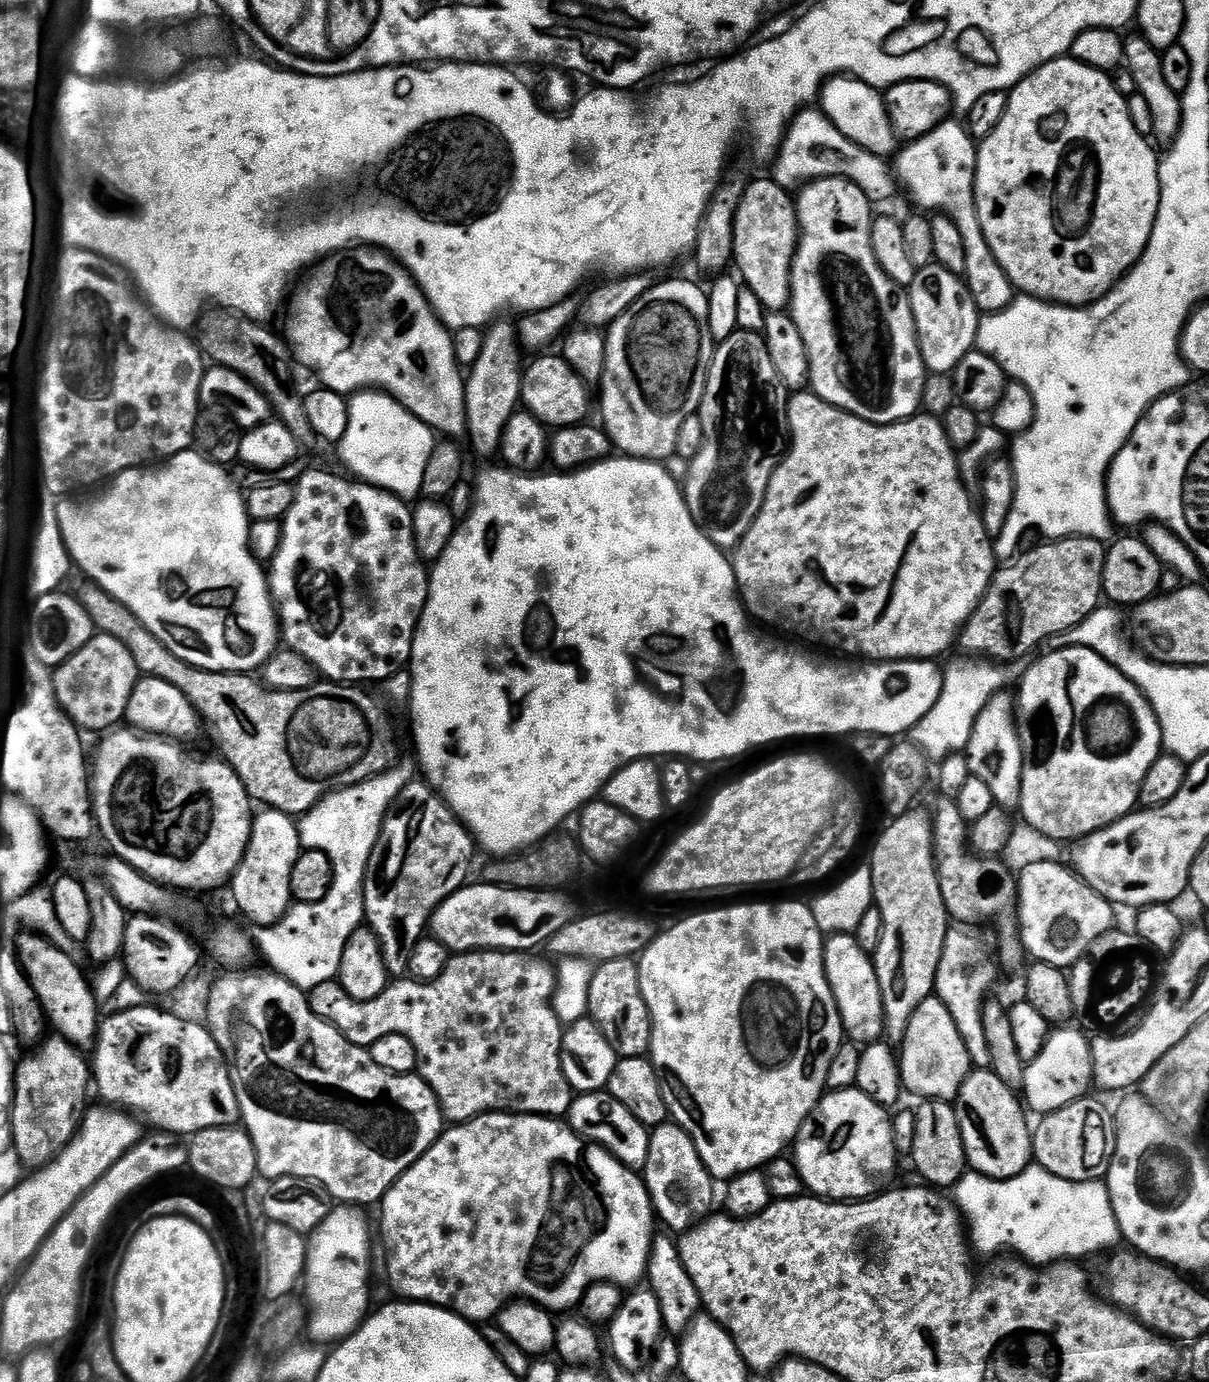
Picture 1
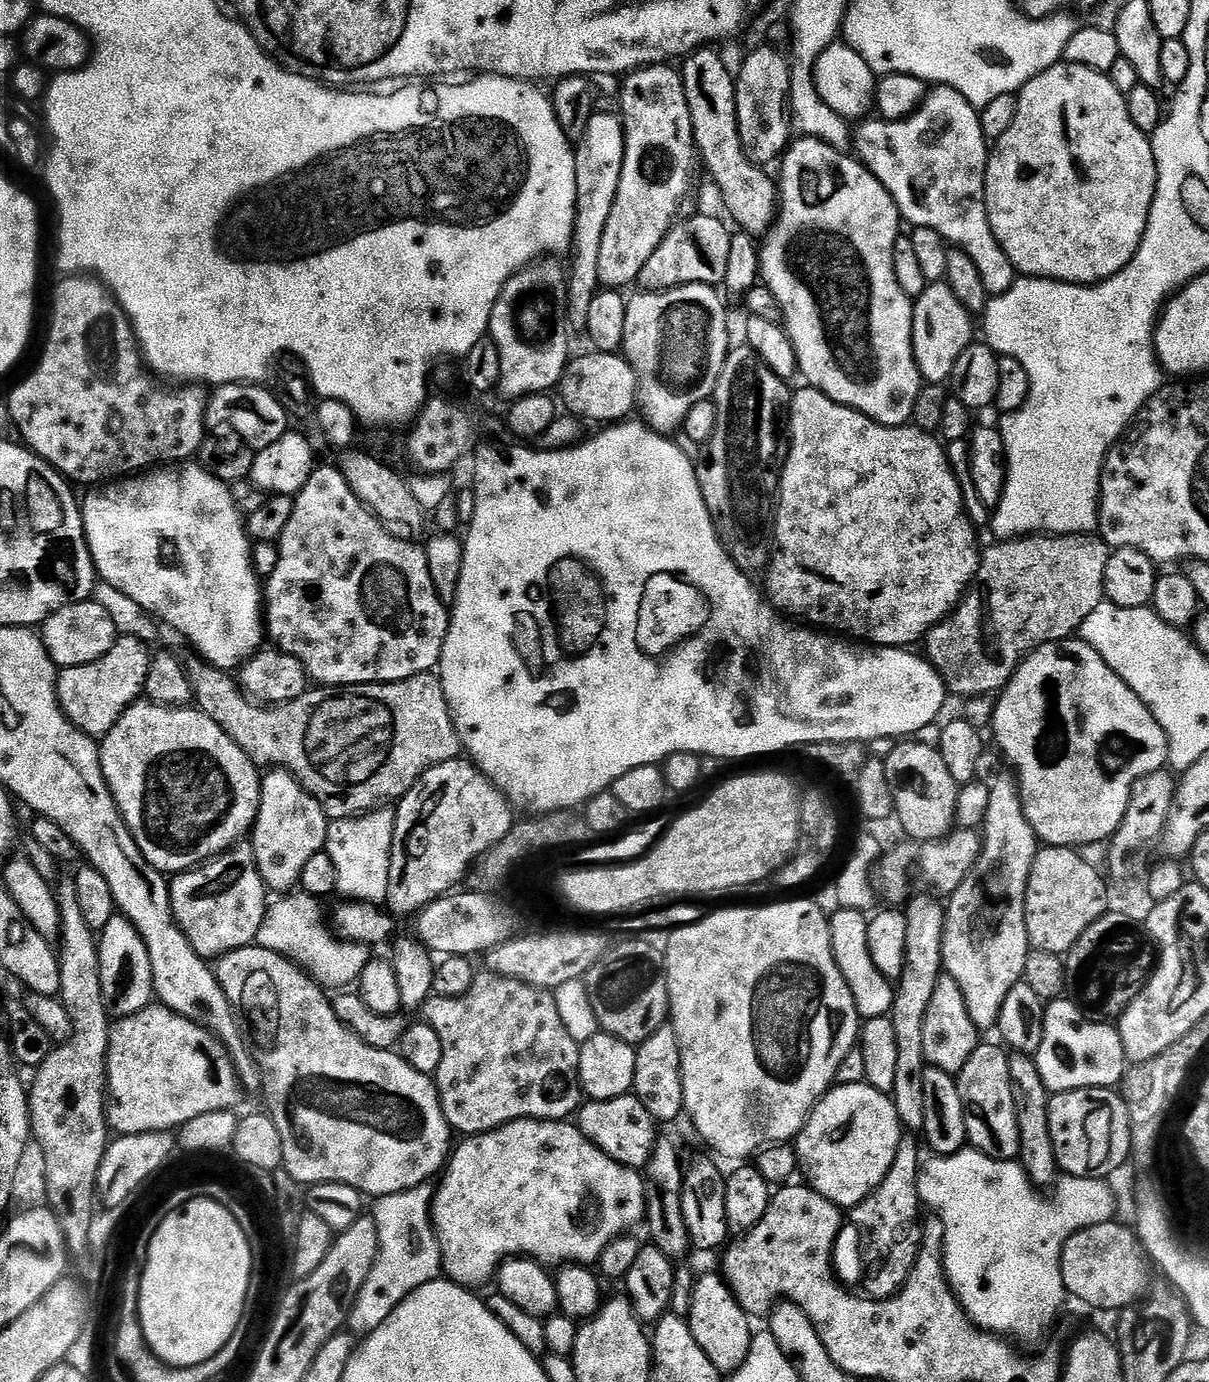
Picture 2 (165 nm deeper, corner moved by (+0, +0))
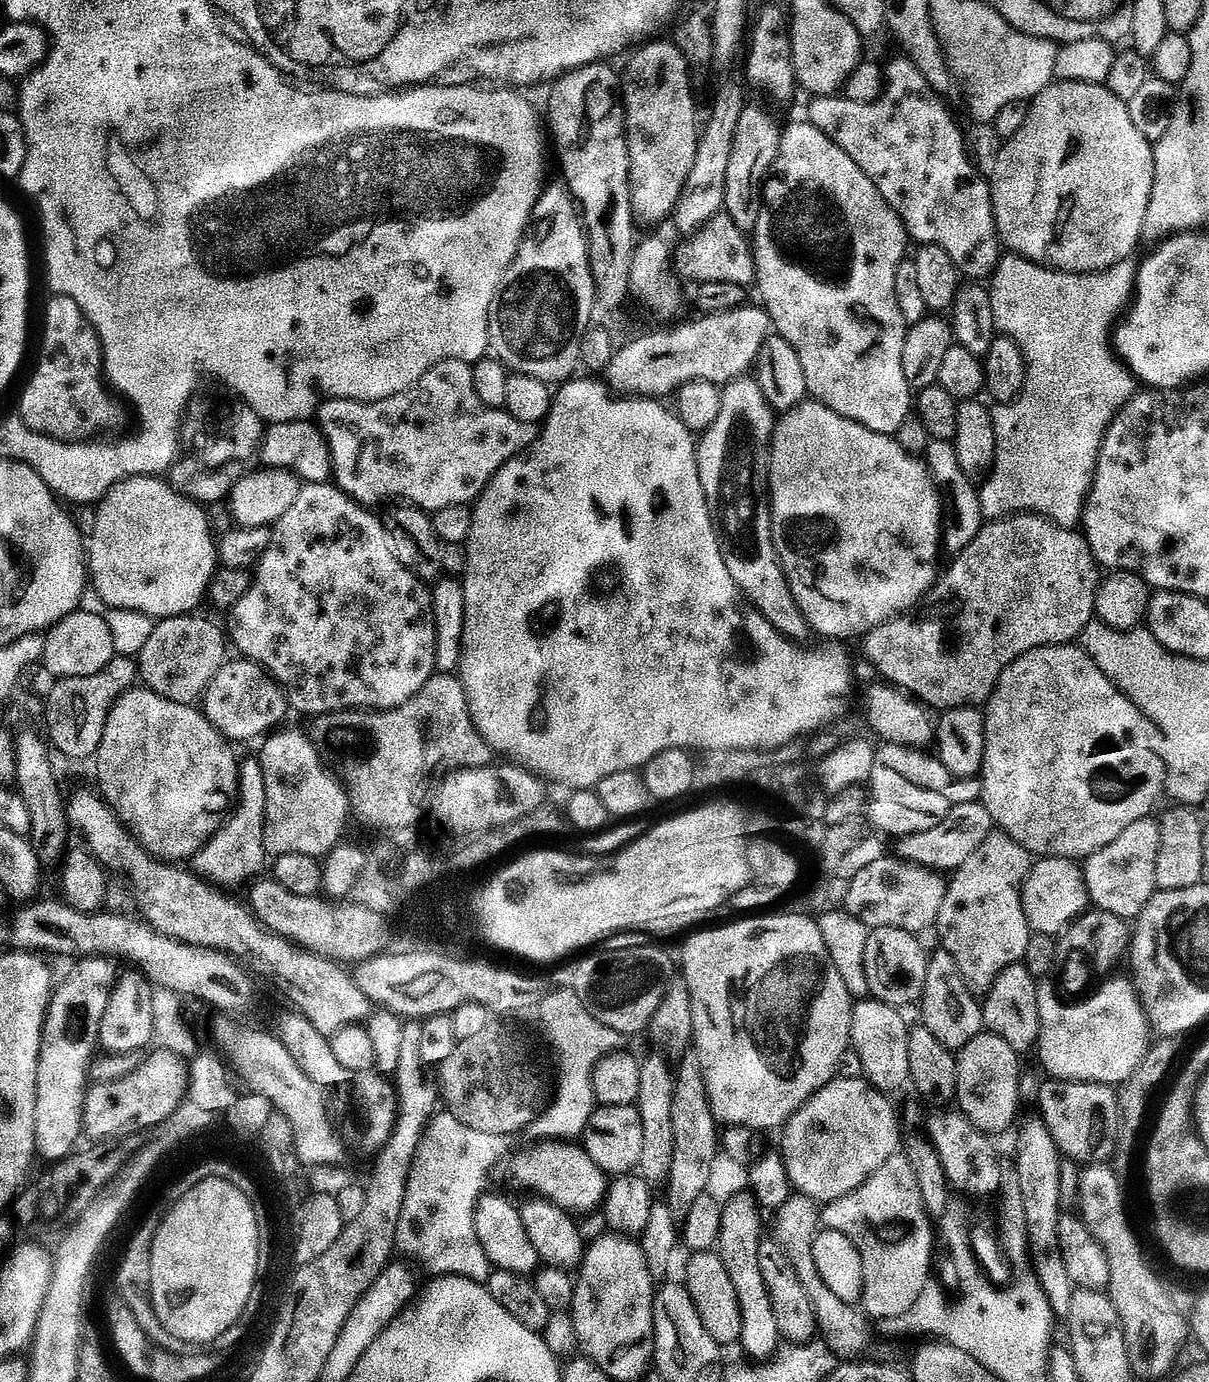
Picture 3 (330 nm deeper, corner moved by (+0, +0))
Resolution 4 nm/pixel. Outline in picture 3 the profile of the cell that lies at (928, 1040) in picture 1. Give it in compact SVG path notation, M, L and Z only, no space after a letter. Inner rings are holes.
M943 950L933 951L930 956L930 971L928 974L928 987L924 1008L923 1027L928 1028L930 1034L941 1043L949 1052L959 1053L973 1038L981 1035L984 1028L984 1014L979 1003L974 1001L973 993L956 967L954 958L949 952Z

